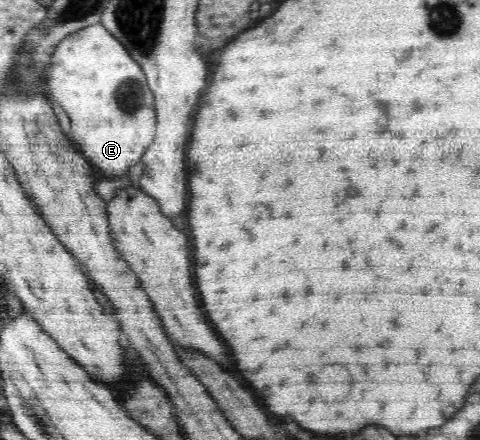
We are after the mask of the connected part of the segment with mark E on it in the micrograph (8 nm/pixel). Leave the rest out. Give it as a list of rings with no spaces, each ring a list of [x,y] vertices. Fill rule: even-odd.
[[[101,22],[61,40],[51,63],[48,89],[70,119],[71,142],[107,178],[127,175],[156,134],[155,99],[142,68]]]

